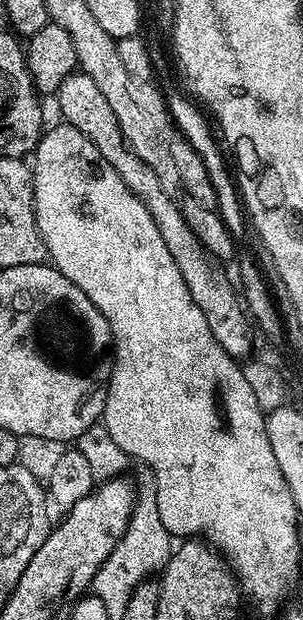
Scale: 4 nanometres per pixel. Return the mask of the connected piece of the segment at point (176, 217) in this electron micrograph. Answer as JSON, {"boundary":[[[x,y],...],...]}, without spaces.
{"boundary":[[[74,71],[55,93],[57,108],[61,111],[60,119],[69,124],[79,134],[83,134],[111,162],[115,174],[123,178],[123,182],[147,206],[151,218],[155,218],[155,226],[159,226],[159,234],[163,234],[163,242],[167,242],[167,250],[171,250],[171,258],[175,258],[175,266],[179,266],[179,274],[183,274],[183,282],[187,282],[187,290],[191,290],[191,298],[195,298],[195,306],[203,310],[203,316],[207,319],[207,326],[211,329],[216,342],[226,350],[227,354],[236,360],[246,359],[253,346],[253,328],[244,312],[242,301],[238,293],[233,293],[233,288],[227,281],[221,280],[219,273],[213,269],[214,261],[208,252],[201,247],[195,234],[185,224],[185,218],[181,215],[174,197],[159,186],[159,178],[151,174],[151,166],[143,162],[125,145],[123,134],[119,130],[119,122],[115,118],[115,110],[111,110],[110,103],[103,96],[103,90],[91,82],[86,72]]]}

